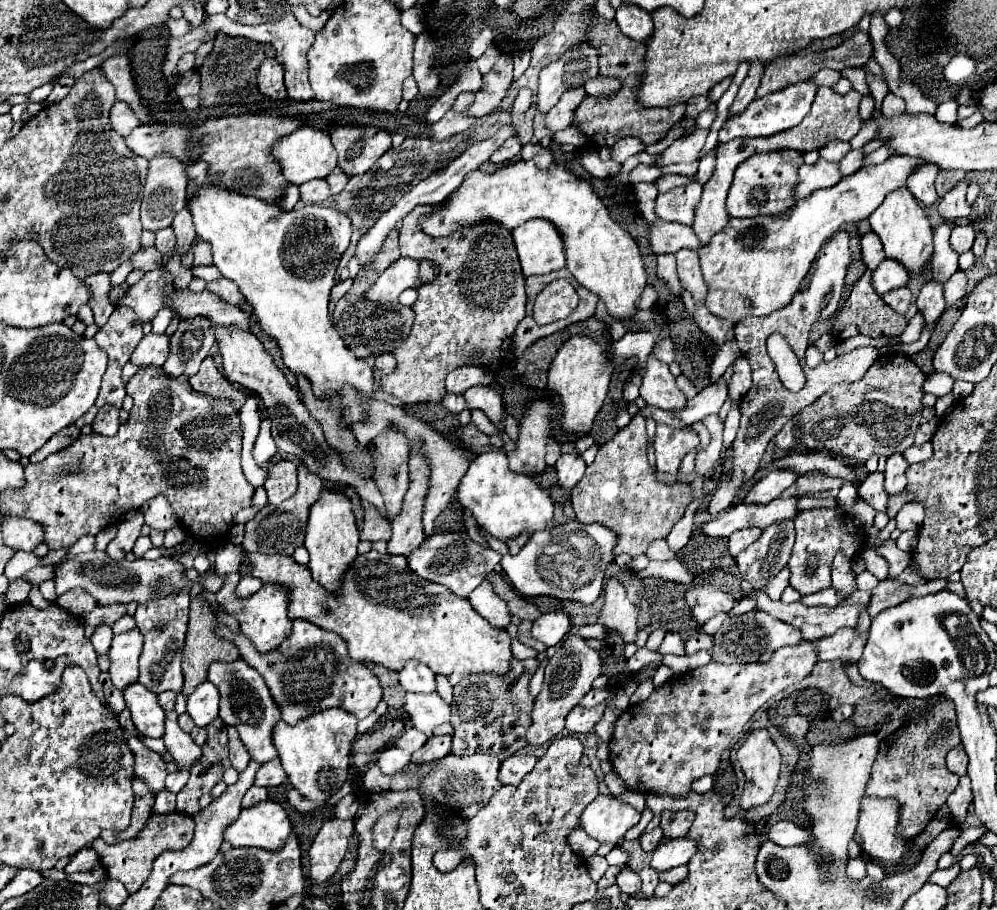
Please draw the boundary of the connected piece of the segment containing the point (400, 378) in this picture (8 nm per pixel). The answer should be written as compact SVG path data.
M416 206L410 214L404 216L400 228L400 250L408 258L432 260L438 264L440 274L434 282L424 284L418 294L418 302L412 306L416 320L410 336L404 340L402 348L396 348L392 354L398 362L396 372L380 378L380 388L406 404L420 402L440 402L446 394L444 380L446 376L460 366L480 366L490 368L494 374L508 366L512 352L512 338L518 322L526 316L526 292L524 292L524 274L520 272L518 256L512 244L512 232L500 228L498 224L476 224L476 228L464 228L464 232L452 232L446 238L432 238L420 230L420 214L432 212L434 206Z

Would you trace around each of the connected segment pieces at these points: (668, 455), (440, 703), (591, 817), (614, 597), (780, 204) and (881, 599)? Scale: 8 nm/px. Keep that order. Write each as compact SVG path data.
M666 424L656 426L654 450L656 450L656 470L676 474L682 458L700 446L700 438L692 430L674 430Z
M408 692L404 698L404 710L410 714L412 724L426 732L428 736L436 726L450 722L450 706L436 692L432 694Z
M598 794L582 814L582 830L586 830L586 834L596 838L600 844L618 844L626 830L638 824L640 816L642 812L634 810L630 804L614 796Z
M616 578L606 582L604 600L606 602L602 606L600 624L612 630L618 630L620 636L624 638L624 644L636 642L636 632L638 632L636 620L638 620L640 608L626 598L626 592Z
M768 152L756 154L748 162L740 164L734 174L734 182L728 194L728 212L734 218L754 216L782 216L794 208L794 190L798 182L798 168L804 164L800 152Z
M886 578L886 580L882 580L882 582L874 588L872 600L870 600L870 606L868 606L868 614L874 618L874 616L878 616L882 610L892 608L892 606L898 606L898 604L902 604L902 602L908 600L908 598L924 596L924 594L934 594L934 592L938 592L938 590L944 590L946 584L948 584L948 580L942 580L942 578L924 582L924 584L918 584L918 586L910 586L910 584L904 584L904 582L900 582L900 580Z

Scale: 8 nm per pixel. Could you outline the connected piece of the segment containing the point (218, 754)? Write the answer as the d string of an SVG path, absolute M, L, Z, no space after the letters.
M188 714L178 716L178 724L180 724L180 728L182 728L184 732L188 732L188 734L194 738L194 742L196 742L196 744L202 748L202 752L204 752L200 764L194 764L194 768L190 770L190 780L188 780L188 784L178 792L178 806L176 806L176 810L182 812L182 814L186 814L186 816L194 816L194 814L200 810L200 806L198 806L200 796L202 796L202 794L208 794L208 792L222 780L224 770L230 766L230 760L228 760L226 724L218 718L218 720L214 720L208 728L196 728L196 724L192 722L192 718L190 718Z

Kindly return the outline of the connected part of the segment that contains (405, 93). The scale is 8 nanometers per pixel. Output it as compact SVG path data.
M410 76L406 78L403 82L403 87L402 87L402 98L411 101L415 99L419 94L419 90L416 84L415 79Z

